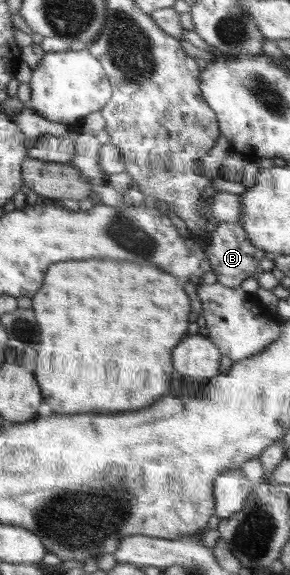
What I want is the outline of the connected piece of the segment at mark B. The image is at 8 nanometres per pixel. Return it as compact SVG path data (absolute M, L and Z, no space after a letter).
M219 222L210 237L210 244L206 244L205 252L218 283L227 287L240 287L244 280L260 270L258 262L265 257L265 252L254 248L248 242L244 227L241 227L240 223Z

